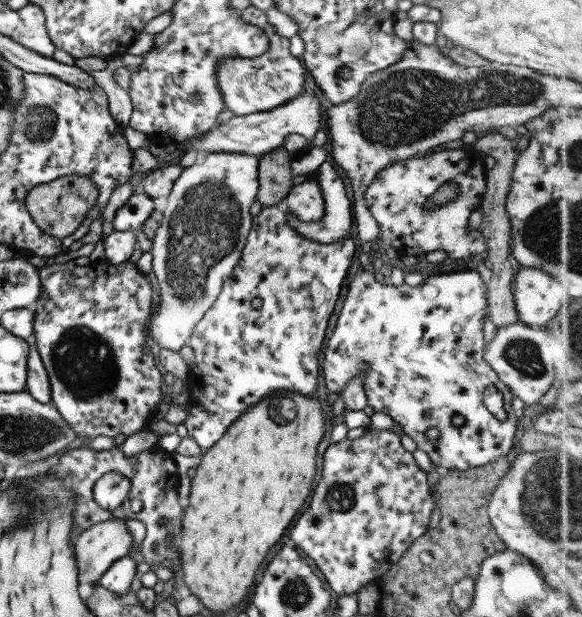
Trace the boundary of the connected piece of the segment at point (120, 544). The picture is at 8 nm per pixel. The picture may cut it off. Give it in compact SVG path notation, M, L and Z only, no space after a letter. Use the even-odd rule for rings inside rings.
M122 518L106 519L90 525L77 537L72 539L72 548L75 551L76 567L79 571L79 584L89 583L91 587L97 585L102 574L112 565L112 562L129 554L132 546L133 529L126 529L126 521Z

